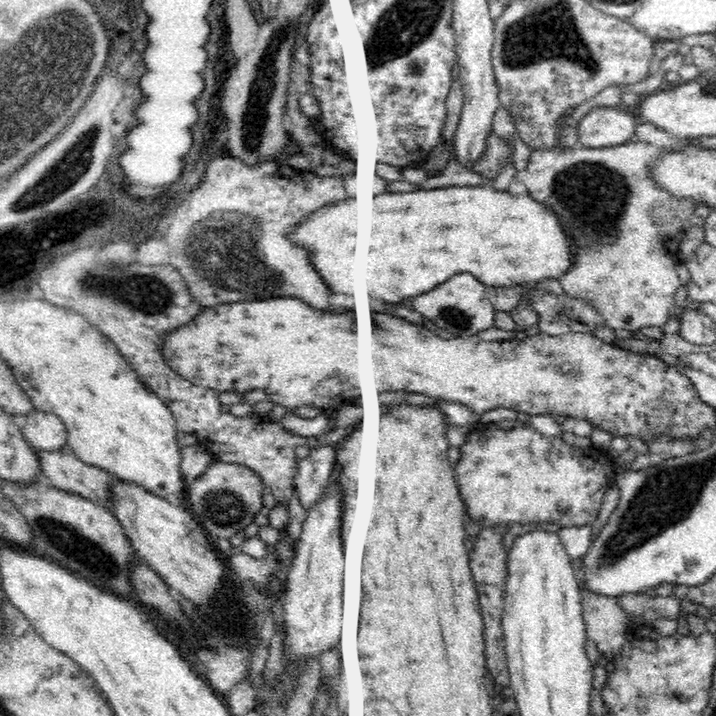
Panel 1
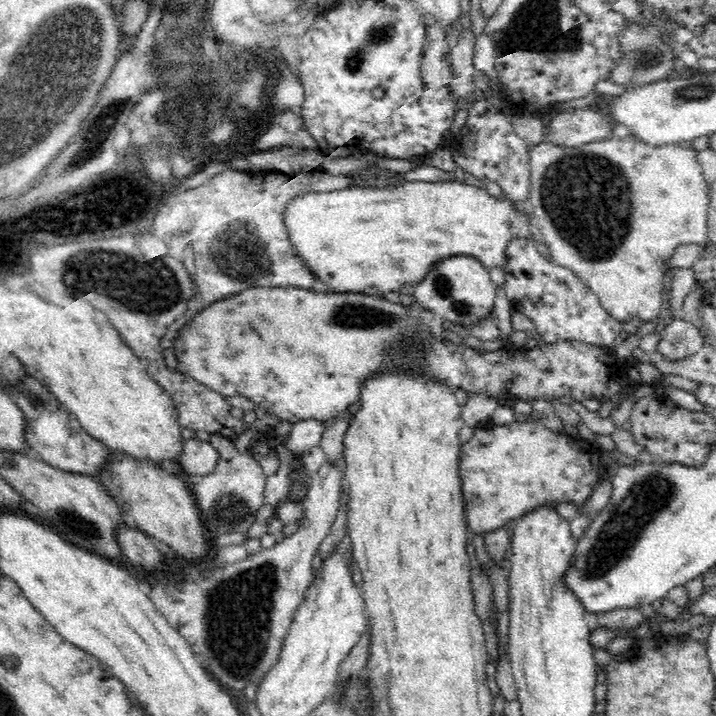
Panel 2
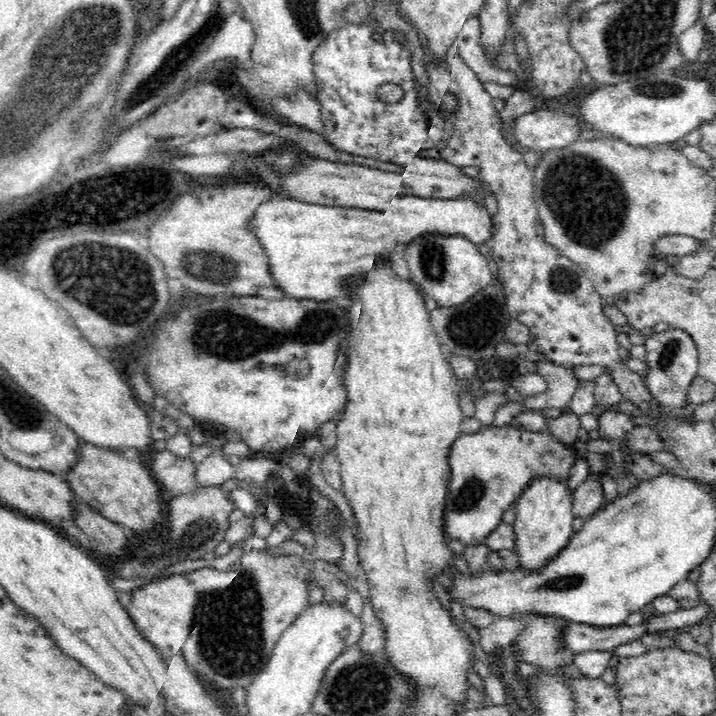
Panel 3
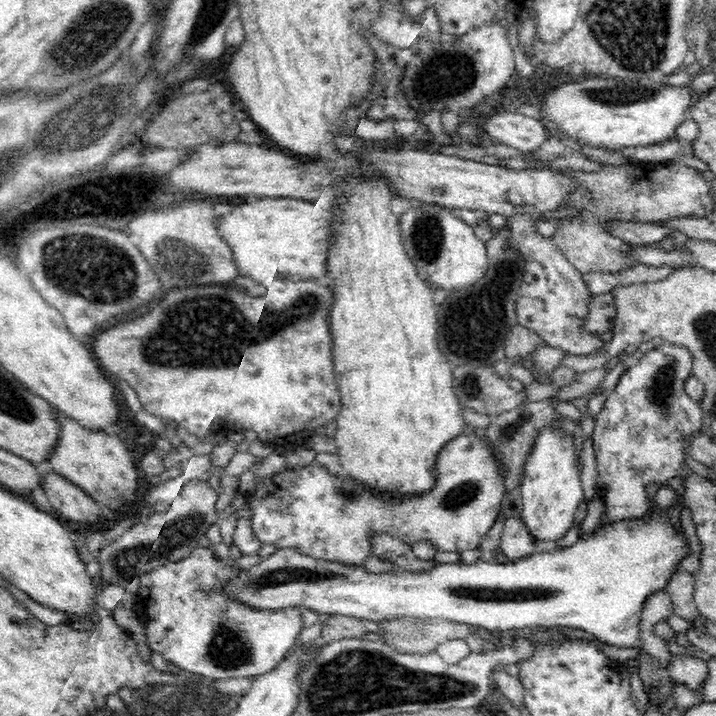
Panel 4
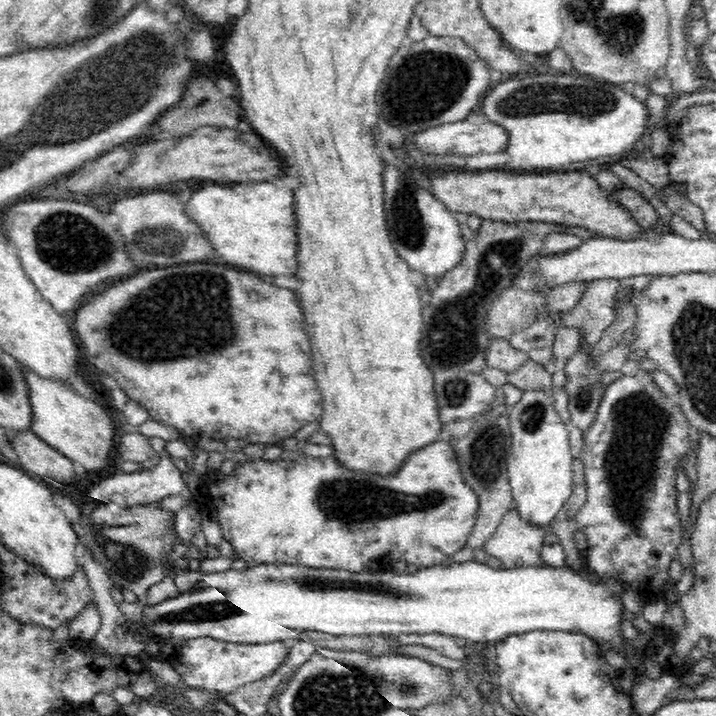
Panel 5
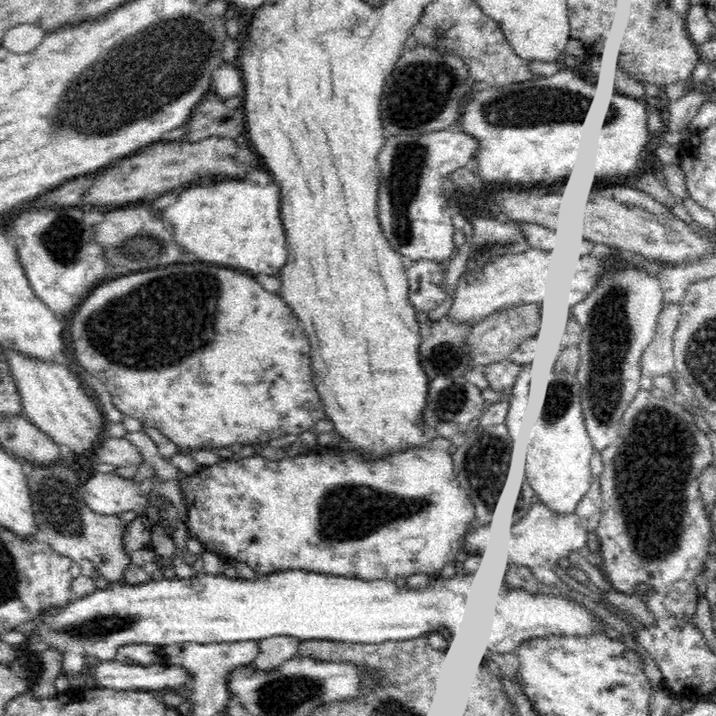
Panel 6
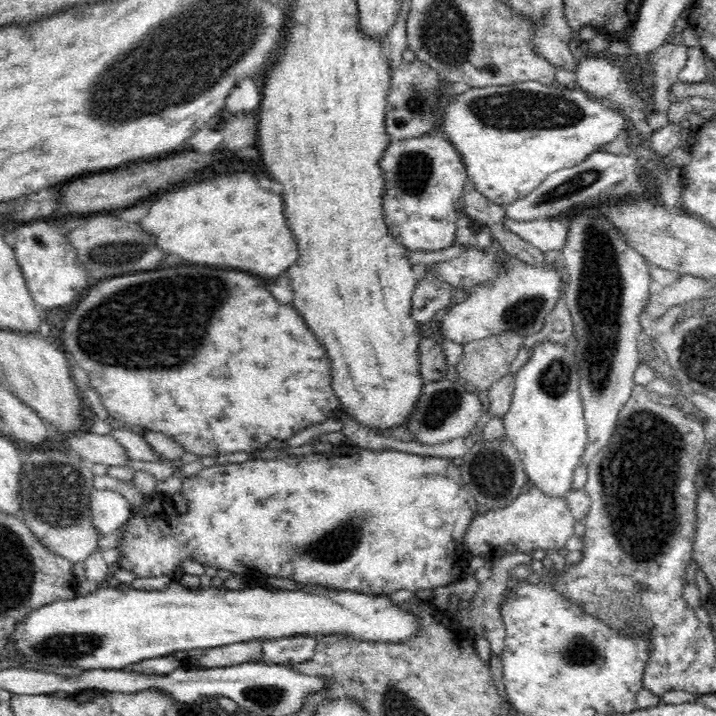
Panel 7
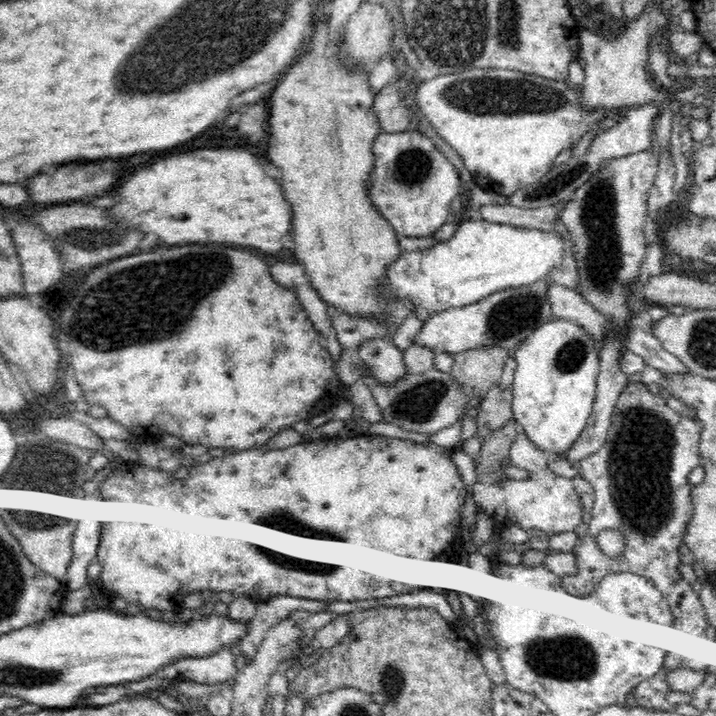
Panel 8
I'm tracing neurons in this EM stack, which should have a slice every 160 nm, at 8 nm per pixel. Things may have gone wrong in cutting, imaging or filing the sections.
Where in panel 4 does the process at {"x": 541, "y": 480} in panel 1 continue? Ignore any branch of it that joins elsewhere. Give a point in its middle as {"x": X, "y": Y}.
{"x": 330, "y": 518}

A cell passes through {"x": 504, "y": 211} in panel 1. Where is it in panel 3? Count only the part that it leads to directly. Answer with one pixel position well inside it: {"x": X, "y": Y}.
{"x": 315, "y": 251}

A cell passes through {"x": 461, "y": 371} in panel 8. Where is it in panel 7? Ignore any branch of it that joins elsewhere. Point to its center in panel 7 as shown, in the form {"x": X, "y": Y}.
{"x": 485, "y": 361}

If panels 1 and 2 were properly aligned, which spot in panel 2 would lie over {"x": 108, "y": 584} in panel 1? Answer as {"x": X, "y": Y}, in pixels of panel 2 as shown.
{"x": 126, "y": 579}

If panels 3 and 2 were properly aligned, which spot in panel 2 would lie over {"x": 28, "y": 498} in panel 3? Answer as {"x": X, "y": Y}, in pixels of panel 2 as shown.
{"x": 41, "y": 484}

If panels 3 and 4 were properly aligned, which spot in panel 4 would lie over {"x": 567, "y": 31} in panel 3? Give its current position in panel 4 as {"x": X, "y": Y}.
{"x": 568, "y": 31}

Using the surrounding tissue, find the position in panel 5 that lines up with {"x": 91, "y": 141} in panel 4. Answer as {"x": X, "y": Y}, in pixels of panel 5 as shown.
{"x": 87, "y": 127}

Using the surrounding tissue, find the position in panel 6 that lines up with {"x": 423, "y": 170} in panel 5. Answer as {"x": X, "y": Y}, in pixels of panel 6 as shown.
{"x": 423, "y": 172}

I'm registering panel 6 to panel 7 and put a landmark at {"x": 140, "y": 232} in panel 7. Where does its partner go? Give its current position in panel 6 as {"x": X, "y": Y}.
{"x": 135, "y": 231}

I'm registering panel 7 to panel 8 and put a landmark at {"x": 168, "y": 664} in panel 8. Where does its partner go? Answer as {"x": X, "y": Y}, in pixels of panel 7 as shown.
{"x": 171, "y": 649}

